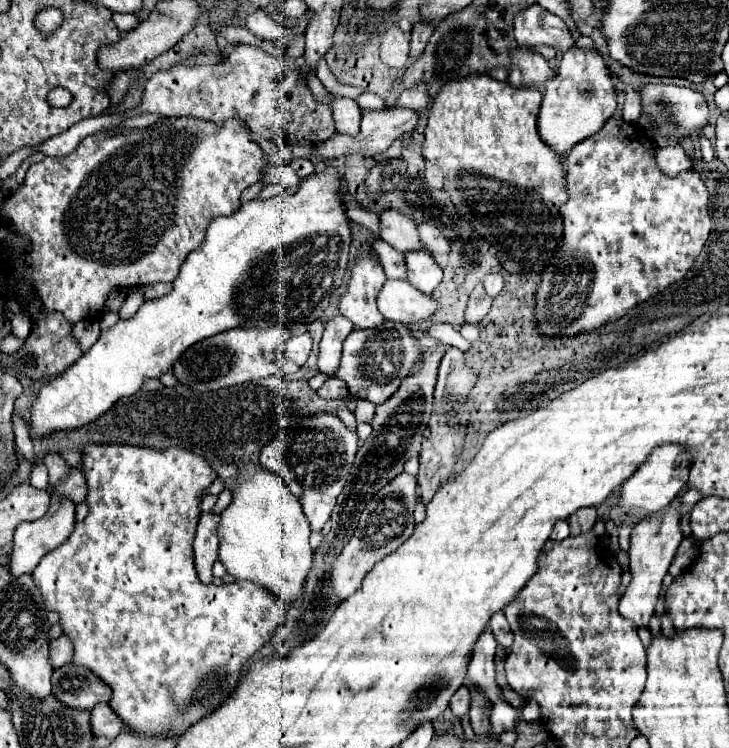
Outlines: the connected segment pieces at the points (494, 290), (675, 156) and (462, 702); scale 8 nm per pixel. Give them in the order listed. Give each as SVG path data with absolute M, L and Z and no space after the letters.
M488 274L484 276L484 288L488 294L492 294L492 298L504 288L504 278L502 274Z
M666 146L666 148L658 148L656 152L656 162L660 166L660 170L668 176L676 176L682 170L692 168L692 158L686 154L686 150L682 146Z
M460 686L450 700L450 710L454 716L460 718L468 712L468 708L470 708L470 690L466 686Z

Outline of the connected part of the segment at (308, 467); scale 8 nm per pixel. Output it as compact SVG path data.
M316 412L304 422L302 432L294 436L280 436L268 442L268 446L260 450L260 466L272 470L284 480L288 490L300 500L312 532L320 532L330 520L332 508L336 506L336 498L348 480L350 466L358 450L360 446L356 432L348 430L348 426L330 412Z

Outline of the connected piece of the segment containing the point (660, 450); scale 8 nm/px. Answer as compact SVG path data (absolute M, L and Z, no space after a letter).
M664 444L652 450L652 454L646 458L646 462L624 482L622 486L622 496L618 506L628 512L628 510L644 510L644 512L658 512L666 506L670 506L678 492L684 490L684 482L688 482L688 466L692 466L692 458L688 458L688 452L682 446L676 444Z

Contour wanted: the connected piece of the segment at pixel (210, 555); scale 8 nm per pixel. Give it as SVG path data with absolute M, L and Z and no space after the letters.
M202 514L196 536L194 536L194 566L200 582L212 584L212 564L218 558L218 534L216 534L218 514Z

